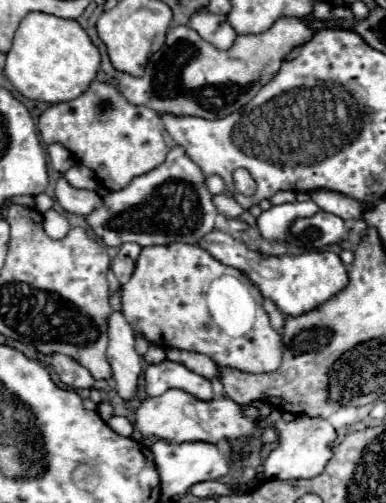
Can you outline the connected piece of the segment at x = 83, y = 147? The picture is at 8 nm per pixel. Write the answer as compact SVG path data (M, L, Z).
M92 81L90 87L78 99L50 105L39 118L38 134L42 135L44 145L52 145L52 143L64 145L82 165L94 171L96 179L108 191L122 191L124 187L128 187L128 183L134 177L144 175L152 171L154 167L158 167L166 159L166 153L168 153L168 147L162 137L162 123L158 119L158 113L148 107L128 103L124 95L120 95L116 85L100 83L100 81Z

